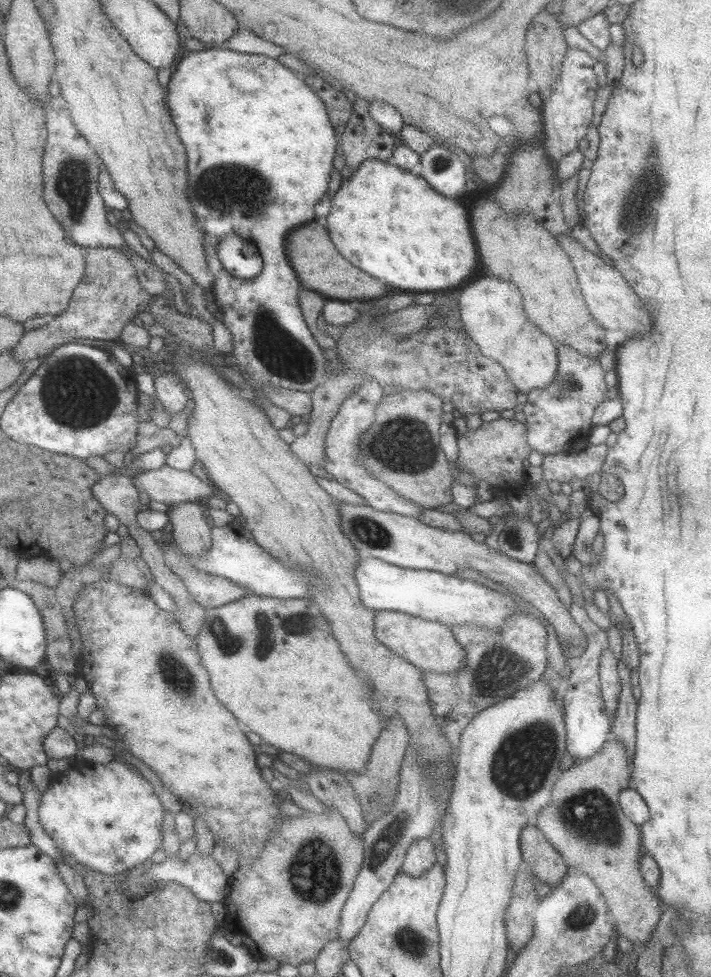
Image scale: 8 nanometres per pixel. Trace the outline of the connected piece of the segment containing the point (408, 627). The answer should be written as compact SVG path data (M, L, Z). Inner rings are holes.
M394 610L374 611L373 634L375 638L393 650L397 656L405 658L409 664L421 670L433 672L455 672L463 664L463 650L451 634L449 627L435 621L426 621L410 614L395 612Z

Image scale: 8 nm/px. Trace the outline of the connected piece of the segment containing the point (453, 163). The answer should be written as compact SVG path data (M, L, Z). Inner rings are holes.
M432 144L420 154L420 165L419 176L435 192L450 199L459 198L465 192L465 165L447 147Z

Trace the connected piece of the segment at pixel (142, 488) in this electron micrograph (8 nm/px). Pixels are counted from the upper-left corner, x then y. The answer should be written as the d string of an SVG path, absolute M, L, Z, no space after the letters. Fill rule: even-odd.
M165 464L157 470L137 474L134 483L143 500L169 507L203 502L212 496L210 481L201 482L191 472L175 470Z

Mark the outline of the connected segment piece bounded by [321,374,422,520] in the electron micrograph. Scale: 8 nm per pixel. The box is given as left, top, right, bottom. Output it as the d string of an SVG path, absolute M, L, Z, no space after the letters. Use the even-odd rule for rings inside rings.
M366 374L366 376L362 376L360 384L352 390L352 393L342 400L335 416L329 421L327 432L325 432L325 440L323 440L323 453L325 453L323 461L325 462L321 464L321 469L329 474L333 481L337 481L341 486L359 495L365 501L366 506L371 506L380 512L391 512L420 520L421 507L397 496L393 492L394 490L389 489L377 478L371 478L371 474L367 470L363 470L363 466L357 462L361 435L373 424L373 410L380 404L381 398L384 397L384 391L384 387Z

